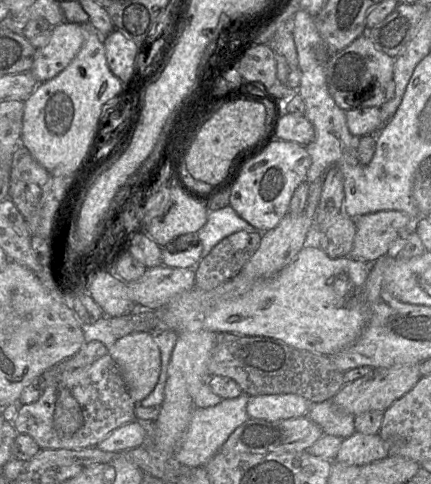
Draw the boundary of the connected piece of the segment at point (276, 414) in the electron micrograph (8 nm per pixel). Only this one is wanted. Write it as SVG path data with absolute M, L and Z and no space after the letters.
M297 394L250 396L247 413L251 419L268 421L308 416L311 402Z

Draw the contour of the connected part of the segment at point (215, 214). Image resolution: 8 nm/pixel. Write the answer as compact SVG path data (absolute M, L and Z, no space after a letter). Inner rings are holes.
M230 205L219 210L208 211L206 224L197 232L203 248L201 258L206 257L222 239L242 230L258 232L256 228L242 219Z

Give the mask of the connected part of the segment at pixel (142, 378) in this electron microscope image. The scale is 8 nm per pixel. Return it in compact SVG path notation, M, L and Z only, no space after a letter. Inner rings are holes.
M133 332L118 339L108 354L114 359L132 400L139 404L157 384L161 355L151 332Z

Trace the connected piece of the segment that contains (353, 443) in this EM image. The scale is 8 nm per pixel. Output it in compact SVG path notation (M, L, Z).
M355 432L344 439L335 460L348 465L367 465L389 456L386 444L379 434L366 435Z

